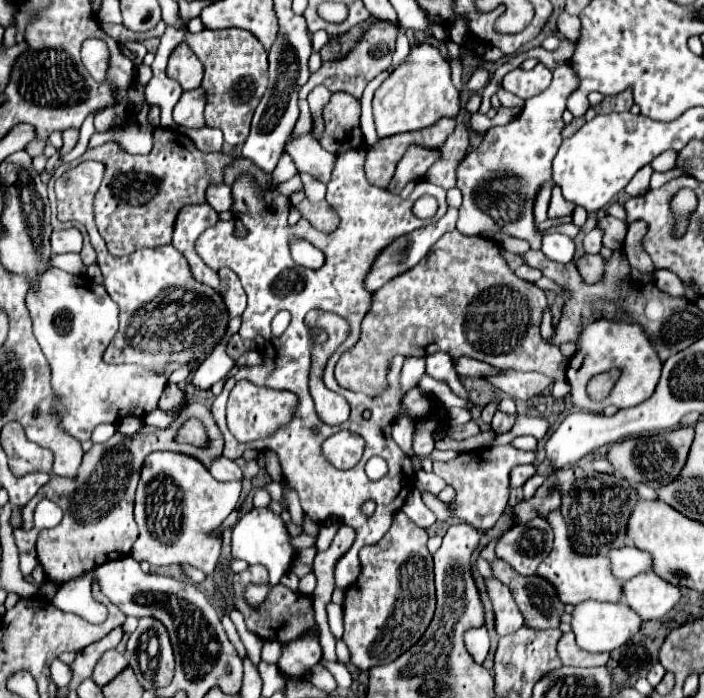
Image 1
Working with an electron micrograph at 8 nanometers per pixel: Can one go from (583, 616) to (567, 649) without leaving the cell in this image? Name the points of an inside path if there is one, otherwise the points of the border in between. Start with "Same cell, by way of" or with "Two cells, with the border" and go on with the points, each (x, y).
Two cells, with the border (573, 631), (576, 636), (576, 643), (581, 648), (583, 648), (583, 650), (588, 650), (589, 652), (596, 653), (610, 653)

